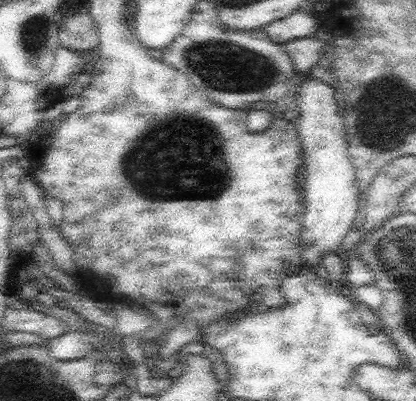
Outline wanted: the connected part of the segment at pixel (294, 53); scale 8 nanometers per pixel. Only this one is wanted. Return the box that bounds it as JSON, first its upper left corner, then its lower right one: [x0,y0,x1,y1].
[283,36,325,76]

